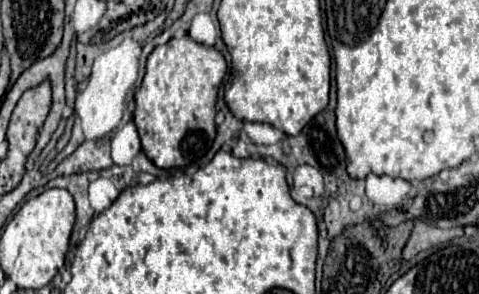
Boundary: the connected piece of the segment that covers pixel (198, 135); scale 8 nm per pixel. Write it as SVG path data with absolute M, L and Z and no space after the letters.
M188 35L184 37L172 37L166 45L158 45L146 61L146 75L142 79L140 89L134 95L136 109L134 109L134 123L140 133L142 151L144 155L160 169L172 169L172 167L188 167L192 163L198 163L204 153L212 147L214 135L216 135L216 123L214 123L214 105L216 95L220 89L220 83L226 75L226 59L222 53L218 53L214 47L202 47L200 43L194 43Z

